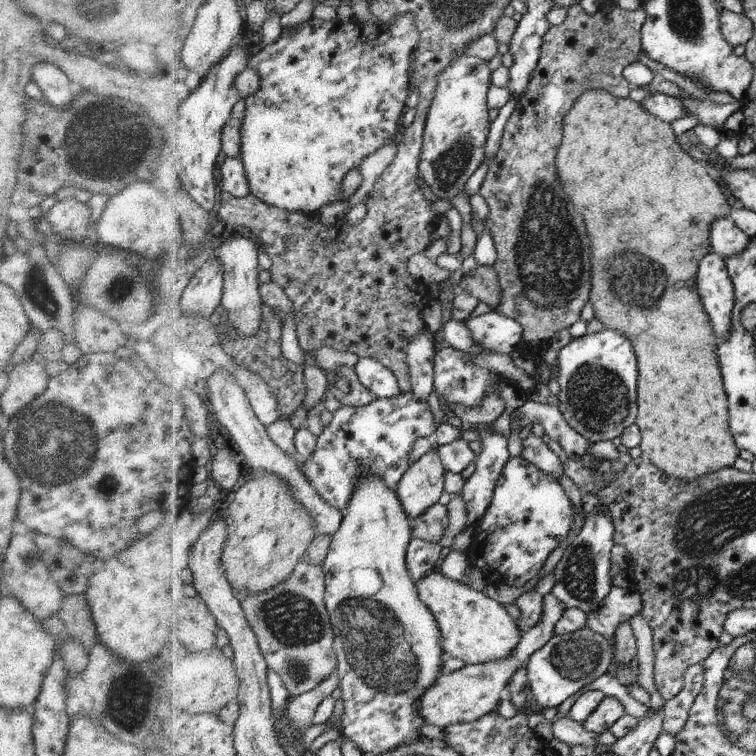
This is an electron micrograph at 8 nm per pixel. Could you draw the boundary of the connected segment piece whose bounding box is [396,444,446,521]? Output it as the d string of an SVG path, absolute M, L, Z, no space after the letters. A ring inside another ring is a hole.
M434 444L433 449L416 460L396 490L407 514L414 521L439 503L444 494L446 471L437 450L438 446Z

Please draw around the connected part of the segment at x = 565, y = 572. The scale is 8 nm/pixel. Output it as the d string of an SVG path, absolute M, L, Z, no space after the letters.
M582 493L582 511L586 514L586 522L578 536L570 542L560 562L554 570L554 588L551 594L556 596L566 608L578 608L586 614L596 612L604 606L606 594L610 594L610 550L612 542L612 518L606 514L605 506L594 496L594 493Z

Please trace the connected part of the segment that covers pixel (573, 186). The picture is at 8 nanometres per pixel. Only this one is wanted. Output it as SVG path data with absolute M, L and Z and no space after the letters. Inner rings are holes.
M593 89L584 92L572 106L572 109L563 119L564 144L560 144L556 156L556 171L563 189L572 196L572 204L576 204L578 214L582 220L588 220L588 232L592 232L592 308L595 318L606 328L618 329L619 332L628 332L632 340L636 340L636 352L640 352L640 420L635 424L641 433L642 455L647 457L656 468L662 470L667 476L692 482L711 472L722 471L734 465L736 460L735 436L730 432L728 402L723 386L723 374L719 366L719 341L715 336L710 318L705 312L696 284L696 272L700 260L711 250L711 225L720 216L729 216L731 206L717 180L714 180L706 167L696 161L688 152L678 144L676 134L667 121L661 120L648 112L641 103L628 98L618 98L606 89ZM602 154L606 156L606 170L602 172Z

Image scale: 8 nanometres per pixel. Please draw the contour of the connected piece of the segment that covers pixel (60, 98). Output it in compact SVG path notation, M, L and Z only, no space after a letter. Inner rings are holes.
M50 62L34 64L32 68L32 81L42 87L43 98L56 108L64 108L74 100L75 85L68 76Z

